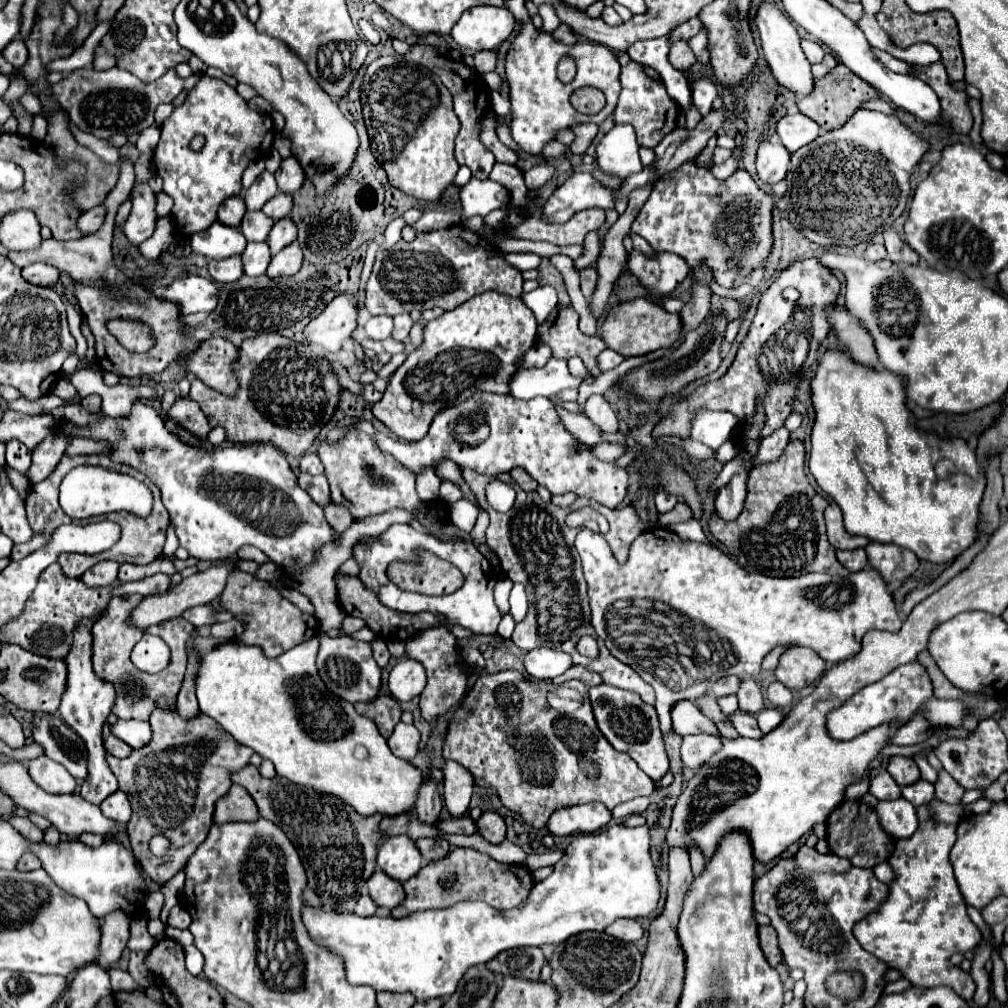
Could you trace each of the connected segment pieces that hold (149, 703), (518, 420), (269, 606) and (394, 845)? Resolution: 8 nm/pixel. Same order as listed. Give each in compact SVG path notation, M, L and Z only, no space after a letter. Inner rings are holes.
M129 595L129 597L113 597L107 607L107 615L99 617L95 627L93 627L93 671L97 673L99 679L109 681L115 687L115 703L111 707L111 713L117 715L119 719L137 719L137 721L149 721L151 713L161 707L161 709L175 709L177 703L177 693L185 677L187 669L187 641L191 639L193 625L187 619L173 619L171 623L161 623L159 627L151 627L151 631L135 631L135 627L127 627L127 615L131 613L131 607L139 603L141 595ZM143 633L157 635L161 637L169 649L171 649L171 659L167 669L151 675L145 671L139 671L129 655L131 649L135 647L137 641L141 641Z
M475 393L459 405L443 407L435 415L427 437L417 443L401 443L385 433L377 433L375 441L381 451L395 455L395 459L413 473L419 473L423 467L435 467L445 457L487 477L509 473L513 467L525 467L527 473L553 495L573 491L607 507L617 507L629 487L629 469L615 461L607 463L597 459L593 453L595 445L575 439L547 397L519 401L511 395Z
M233 569L229 573L225 591L221 595L221 605L227 611L231 611L235 617L243 619L247 625L245 633L237 641L247 643L247 645L259 645L267 657L279 657L281 653L289 651L291 647L311 639L319 631L317 619L311 615L305 615L299 607L295 607L293 603L283 599L279 595L279 591L275 587L271 587L271 583L261 581L255 575L249 575L249 573L243 573L237 569Z
M395 835L395 837L387 837L387 841L383 841L383 845L379 847L377 865L389 877L403 883L421 869L423 857L415 841L411 841L407 835Z

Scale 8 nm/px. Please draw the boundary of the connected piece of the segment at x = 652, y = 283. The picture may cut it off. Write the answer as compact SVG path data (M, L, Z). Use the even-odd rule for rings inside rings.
M637 249L629 251L627 269L647 291L655 295L669 295L689 273L687 263L683 263L683 259L677 255L659 251L649 257Z

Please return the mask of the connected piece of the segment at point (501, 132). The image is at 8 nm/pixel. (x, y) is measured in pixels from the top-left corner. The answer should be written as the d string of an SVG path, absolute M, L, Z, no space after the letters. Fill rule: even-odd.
M505 116L505 121L503 123L499 123L496 127L497 137L499 137L499 141L503 143L503 145L507 145L509 149L513 149L513 151L519 151L519 147L517 147L517 143L511 139L511 131L509 127L510 119L508 116Z

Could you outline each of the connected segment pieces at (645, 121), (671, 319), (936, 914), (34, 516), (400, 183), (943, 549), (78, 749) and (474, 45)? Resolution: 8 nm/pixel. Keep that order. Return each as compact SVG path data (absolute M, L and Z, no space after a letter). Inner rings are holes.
M629 61L621 69L621 95L619 103L613 111L613 123L629 123L635 129L637 143L641 147L657 147L659 139L663 139L667 133L671 133L677 127L677 115L679 107L677 103L667 95L663 83L659 79L651 79L643 67L635 61Z
M633 299L633 301L619 303L607 313L599 337L605 341L609 349L621 353L623 357L639 357L657 351L661 347L671 347L681 337L681 333L683 331L679 331L677 313L667 313L663 307L659 307L649 299Z
M927 805L917 809L919 829L895 843L889 857L897 879L889 885L887 903L881 911L859 921L853 927L855 939L861 947L875 957L883 959L891 969L899 969L905 979L917 987L951 987L961 999L971 1001L975 993L975 983L969 973L953 967L949 957L957 951L975 949L981 941L979 927L969 919L963 895L953 877L949 863L949 851L955 843L957 827L943 827L931 823L927 815Z
M77 455L77 457L63 457L63 459L59 461L57 469L55 469L45 481L35 483L35 485L31 487L27 499L25 499L25 509L27 509L27 521L29 521L31 529L33 529L37 535L35 535L29 543L25 543L25 545L15 545L15 547L13 547L13 551L11 551L11 559L13 559L13 561L23 559L23 557L27 557L29 553L41 549L45 543L49 543L49 537L51 537L51 533L55 531L55 525L63 525L63 523L71 523L71 521L73 521L73 519L67 517L67 515L63 513L63 509L57 505L57 495L59 495L59 483L61 483L61 479L63 479L73 467L77 467L77 465L97 465L97 467L101 465L101 467L113 467L107 455Z
M401 55L379 57L365 69L361 85L361 107L365 125L369 129L371 153L387 173L389 183L417 199L439 201L443 191L453 183L459 169L459 163L453 157L455 137L459 133L459 119L453 113L451 93L441 83L441 79L433 71L417 63L407 63Z
M827 349L819 363L817 369L813 371L811 377L811 403L815 409L815 423L813 423L813 431L811 431L811 453L809 453L809 471L815 477L817 485L841 507L843 511L843 523L845 529L853 535L863 535L871 541L877 543L895 543L901 545L905 549L911 549L919 559L931 561L931 563L953 563L965 549L969 549L979 537L979 507L981 507L981 499L985 493L985 473L981 469L981 465L977 463L977 455L973 449L967 447L967 443L963 439L941 439L937 433L927 433L923 429L919 429L913 421L911 421L911 411L907 407L907 395L905 395L905 379L887 371L887 369L875 369L875 367L865 367L857 361L851 359L849 353L845 351L837 351L837 349ZM941 459L949 459L955 465L955 473L941 479L935 475L935 465Z
M35 713L33 741L43 747L45 757L61 763L75 779L87 777L85 743L59 715Z
M473 7L461 15L451 35L461 47L483 51L501 45L515 29L515 17L503 7Z

